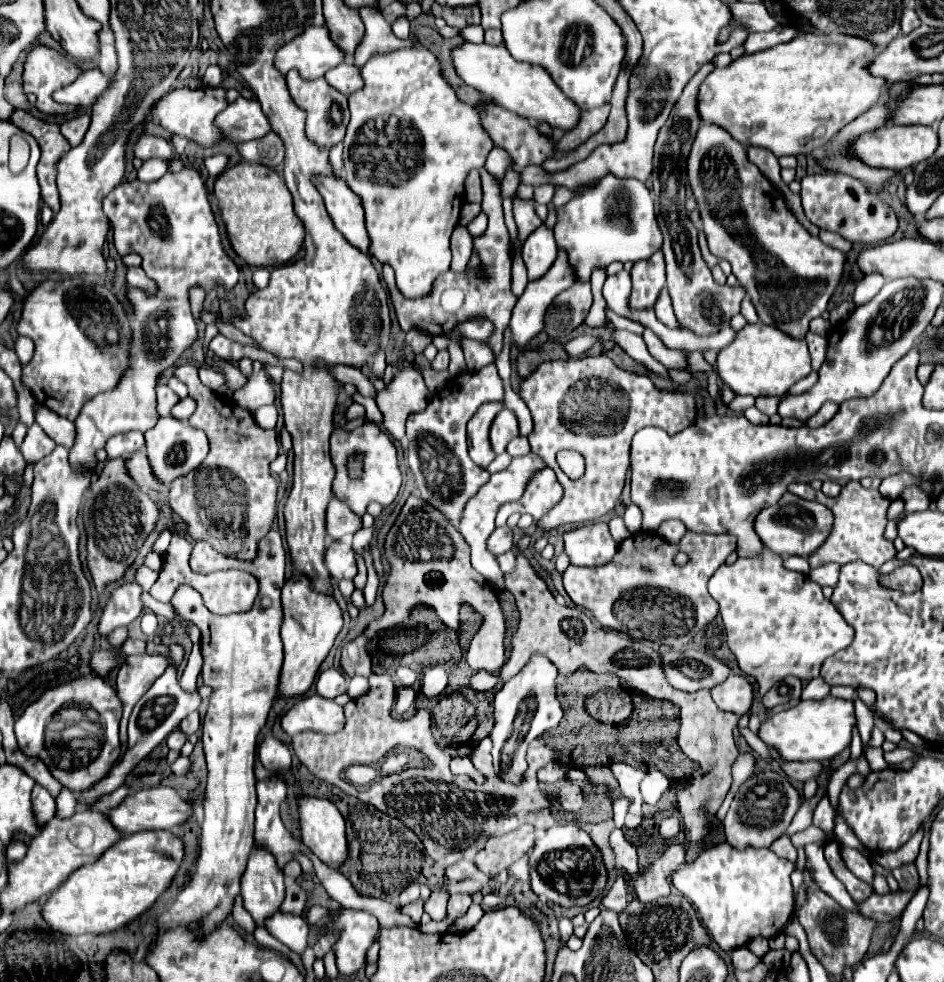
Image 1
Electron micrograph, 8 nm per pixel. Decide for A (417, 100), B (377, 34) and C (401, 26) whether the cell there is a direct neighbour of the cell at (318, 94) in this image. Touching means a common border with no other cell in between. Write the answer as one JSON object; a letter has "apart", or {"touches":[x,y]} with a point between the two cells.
{"A":{"touches":[349,119]},"B":"apart","C":"apart"}

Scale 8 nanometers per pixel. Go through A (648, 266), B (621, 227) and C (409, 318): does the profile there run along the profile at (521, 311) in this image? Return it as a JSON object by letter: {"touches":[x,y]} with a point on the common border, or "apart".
{"A":"apart","B":{"touches":[567,261]},"C":{"touches":[511,311]}}

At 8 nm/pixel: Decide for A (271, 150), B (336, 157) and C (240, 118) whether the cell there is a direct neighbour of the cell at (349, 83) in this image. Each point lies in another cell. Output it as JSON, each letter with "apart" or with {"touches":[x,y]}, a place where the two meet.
{"A":"apart","B":"apart","C":"apart"}

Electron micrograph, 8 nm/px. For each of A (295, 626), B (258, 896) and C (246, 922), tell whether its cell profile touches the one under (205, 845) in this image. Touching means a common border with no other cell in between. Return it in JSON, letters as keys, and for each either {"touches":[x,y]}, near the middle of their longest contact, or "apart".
{"A":{"touches":[281,639]},"B":{"touches":[244,870]},"C":{"touches":[234,903]}}

